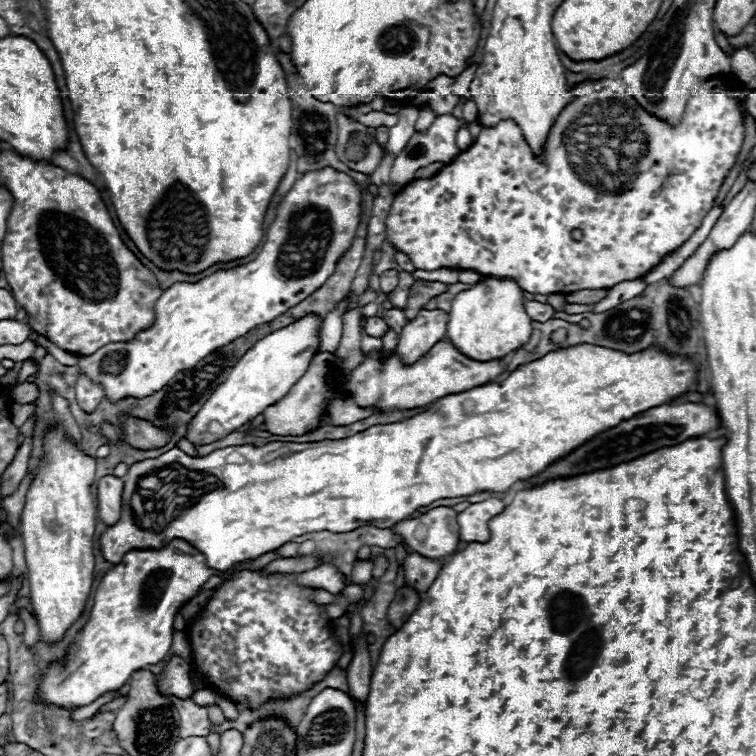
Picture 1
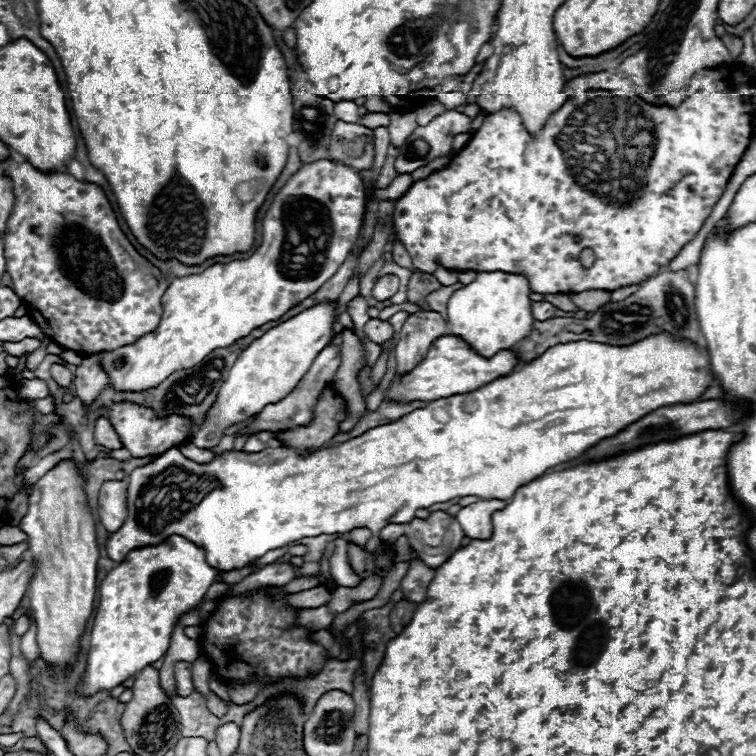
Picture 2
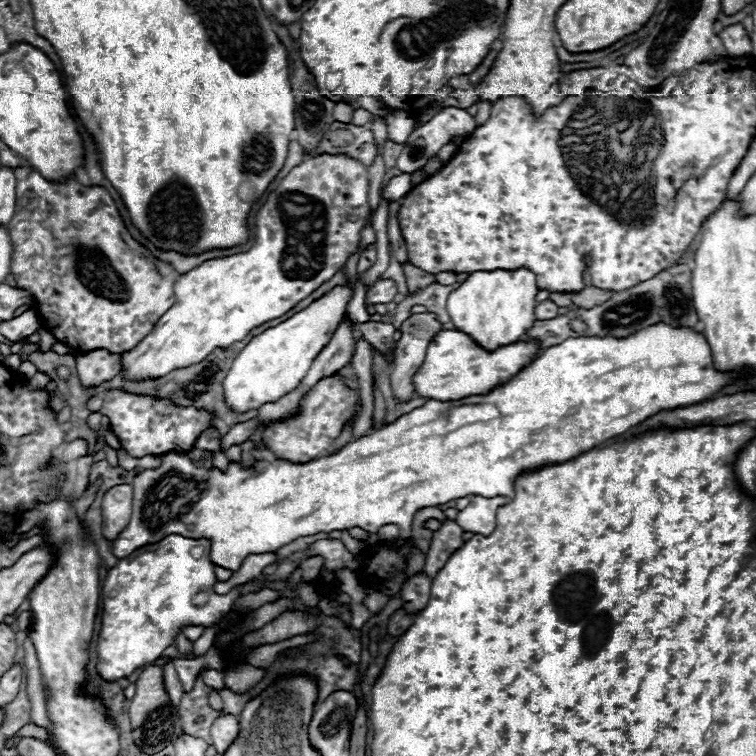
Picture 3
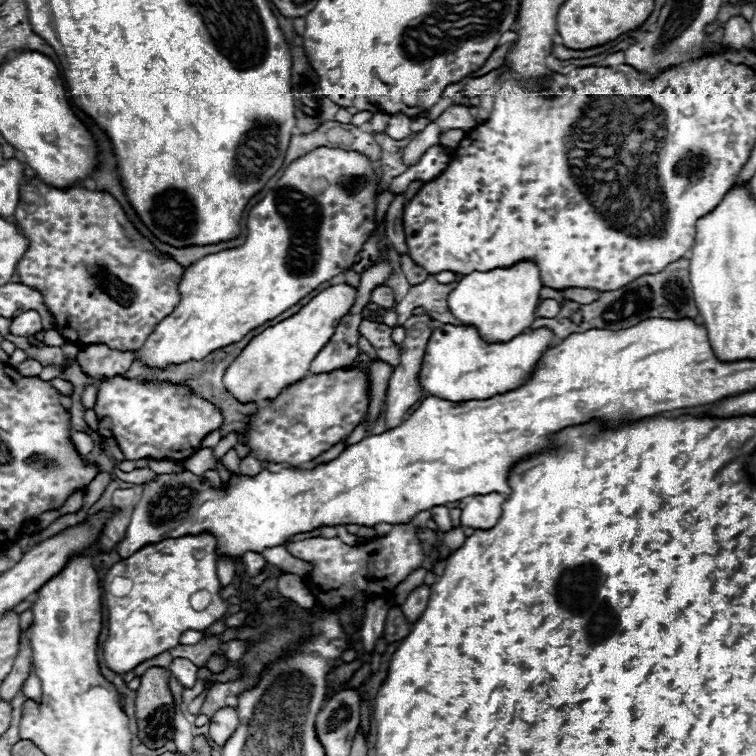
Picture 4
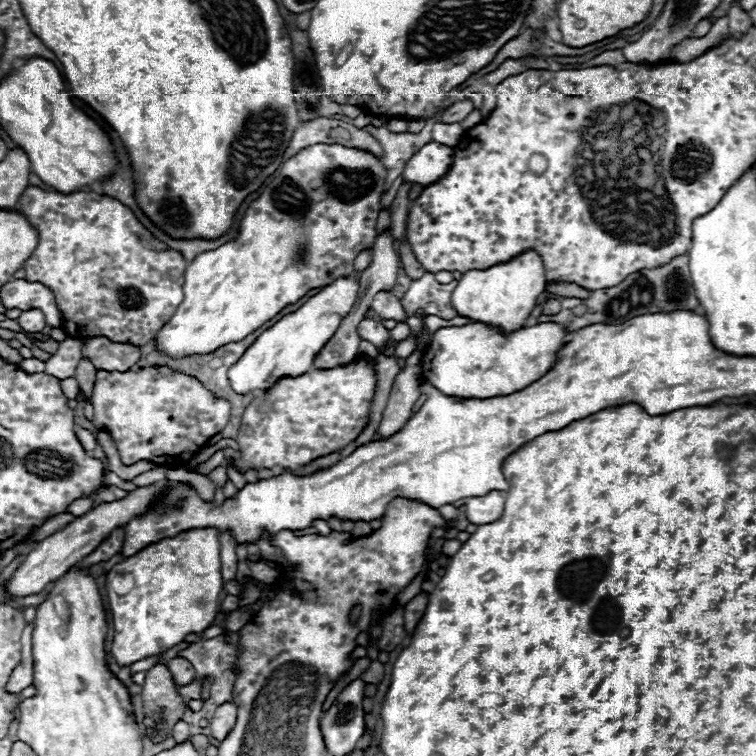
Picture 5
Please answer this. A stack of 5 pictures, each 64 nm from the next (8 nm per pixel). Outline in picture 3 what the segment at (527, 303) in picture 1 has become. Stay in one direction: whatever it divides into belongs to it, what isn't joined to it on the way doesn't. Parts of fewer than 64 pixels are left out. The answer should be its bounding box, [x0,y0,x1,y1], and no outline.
[534,300,558,320]

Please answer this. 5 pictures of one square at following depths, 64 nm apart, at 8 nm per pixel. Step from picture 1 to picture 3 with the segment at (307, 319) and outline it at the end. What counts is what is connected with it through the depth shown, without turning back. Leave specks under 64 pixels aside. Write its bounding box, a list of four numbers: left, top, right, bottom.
[194,286,352,452]

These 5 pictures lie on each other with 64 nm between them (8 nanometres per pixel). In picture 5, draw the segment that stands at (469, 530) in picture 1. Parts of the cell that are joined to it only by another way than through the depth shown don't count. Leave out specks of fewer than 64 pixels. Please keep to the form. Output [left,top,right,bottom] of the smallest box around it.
[466,490,504,526]

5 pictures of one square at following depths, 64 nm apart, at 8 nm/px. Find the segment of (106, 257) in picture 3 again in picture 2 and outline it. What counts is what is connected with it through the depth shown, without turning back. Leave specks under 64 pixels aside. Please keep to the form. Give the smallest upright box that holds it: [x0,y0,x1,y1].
[2,158,168,354]

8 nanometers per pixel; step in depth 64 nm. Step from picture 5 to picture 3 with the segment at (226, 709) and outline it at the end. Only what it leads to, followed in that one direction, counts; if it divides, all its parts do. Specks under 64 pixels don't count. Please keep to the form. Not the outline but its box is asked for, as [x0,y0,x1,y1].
[210,716,238,754]

